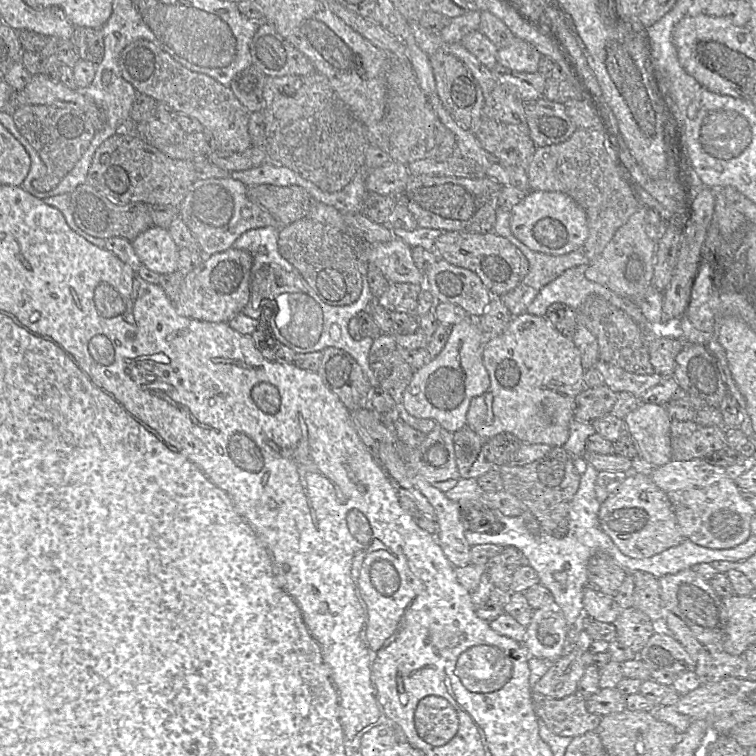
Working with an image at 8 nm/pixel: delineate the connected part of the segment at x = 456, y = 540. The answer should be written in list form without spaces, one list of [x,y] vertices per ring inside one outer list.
[[[420,475],[412,476],[412,485],[429,501],[436,513],[438,532],[435,535],[444,555],[453,567],[470,563],[470,549],[465,538],[468,523],[460,514],[457,502],[447,498],[445,493],[427,483]]]

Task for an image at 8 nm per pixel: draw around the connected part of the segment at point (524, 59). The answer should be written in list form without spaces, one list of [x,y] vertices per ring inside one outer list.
[[[515,37],[513,43],[498,50],[497,62],[516,72],[536,73],[541,57],[534,46]]]

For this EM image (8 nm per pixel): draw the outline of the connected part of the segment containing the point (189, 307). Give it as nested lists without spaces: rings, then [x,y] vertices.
[[[233,247],[205,256],[198,267],[184,275],[179,294],[173,299],[177,312],[196,320],[227,323],[241,313],[250,300],[252,265],[249,252]]]

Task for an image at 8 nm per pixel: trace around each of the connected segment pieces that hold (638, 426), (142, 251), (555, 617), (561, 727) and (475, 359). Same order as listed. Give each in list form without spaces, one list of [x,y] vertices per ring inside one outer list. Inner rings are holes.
[[[641,403],[624,421],[636,442],[637,457],[648,466],[658,468],[672,460],[671,418],[665,405]]]
[[[152,226],[131,243],[140,262],[148,269],[159,274],[177,271],[179,247],[168,229]]]
[[[555,604],[534,610],[523,646],[531,657],[554,662],[567,650],[568,624]]]
[[[532,692],[533,709],[547,728],[562,737],[576,737],[595,731],[601,718],[587,711],[585,699],[573,693],[561,699],[553,699]]]
[[[471,317],[452,325],[442,351],[426,365],[415,369],[402,401],[410,415],[435,420],[451,433],[466,425],[471,400],[486,392],[490,386],[489,373],[482,360],[483,343],[479,318]]]

